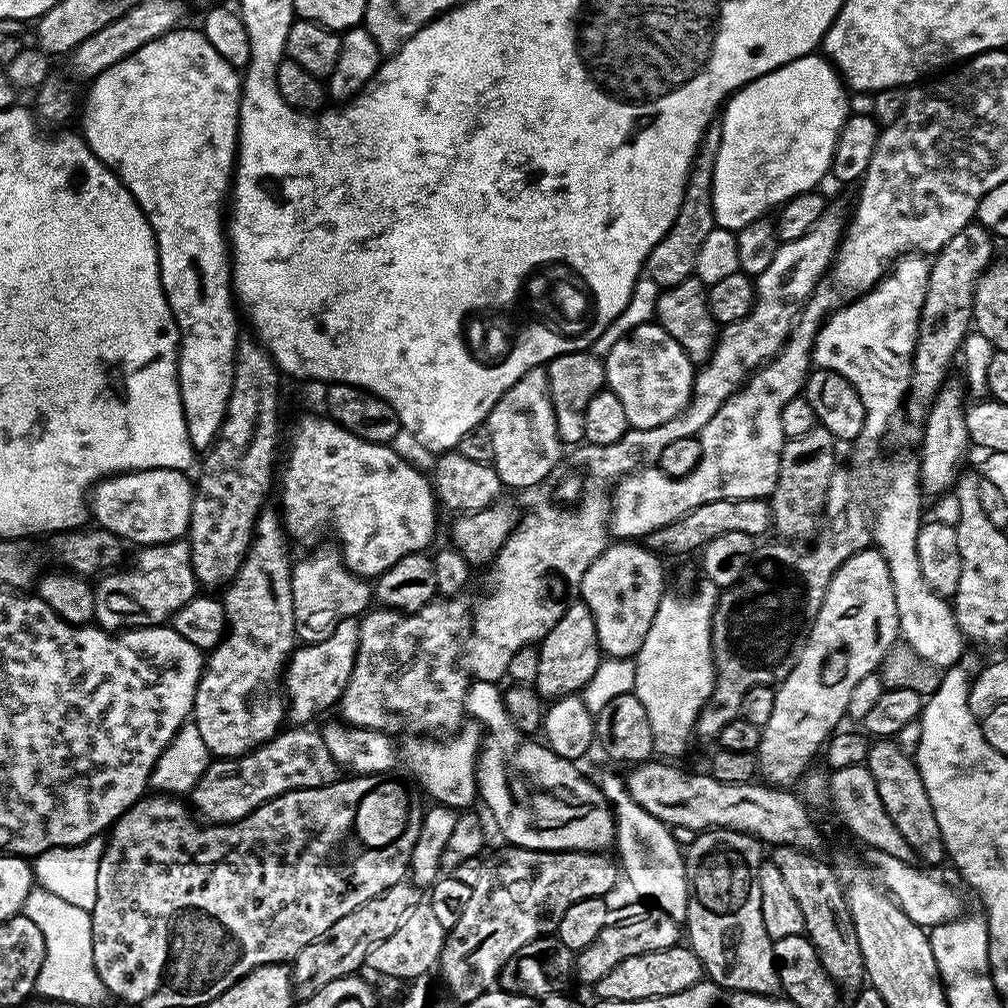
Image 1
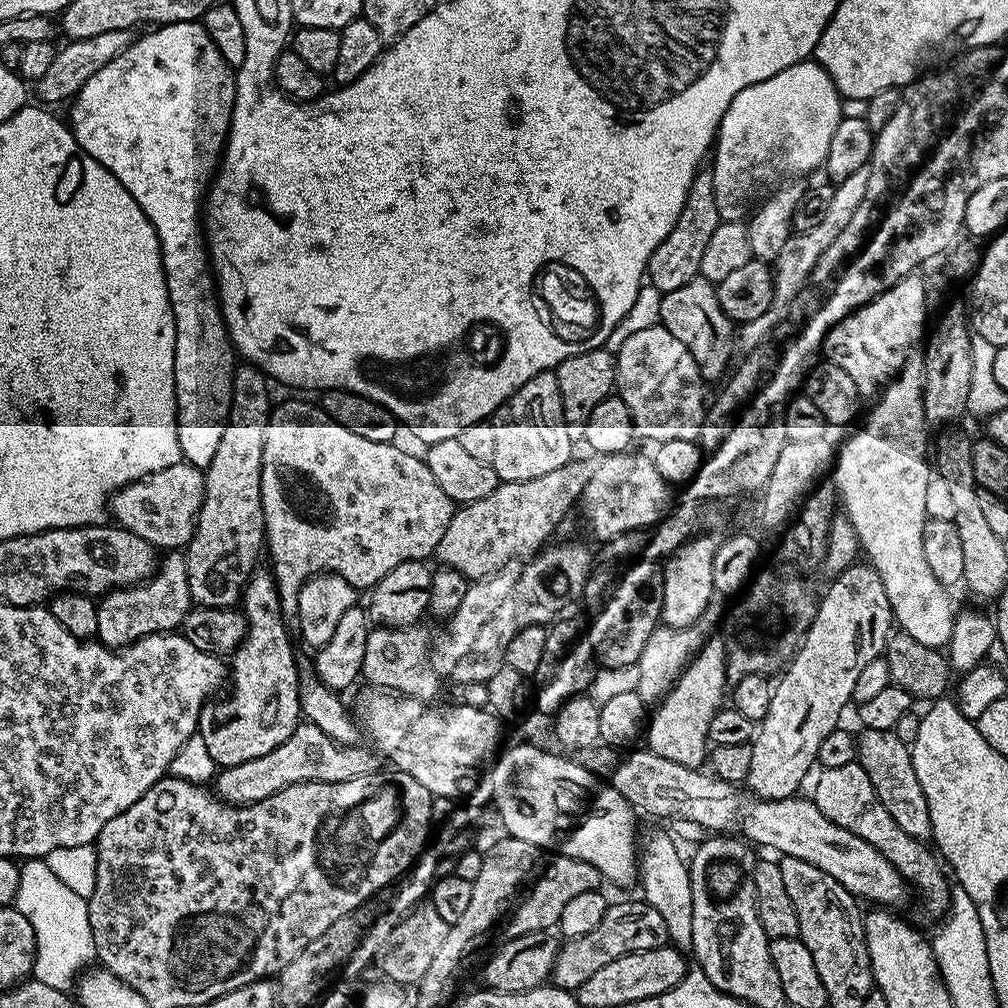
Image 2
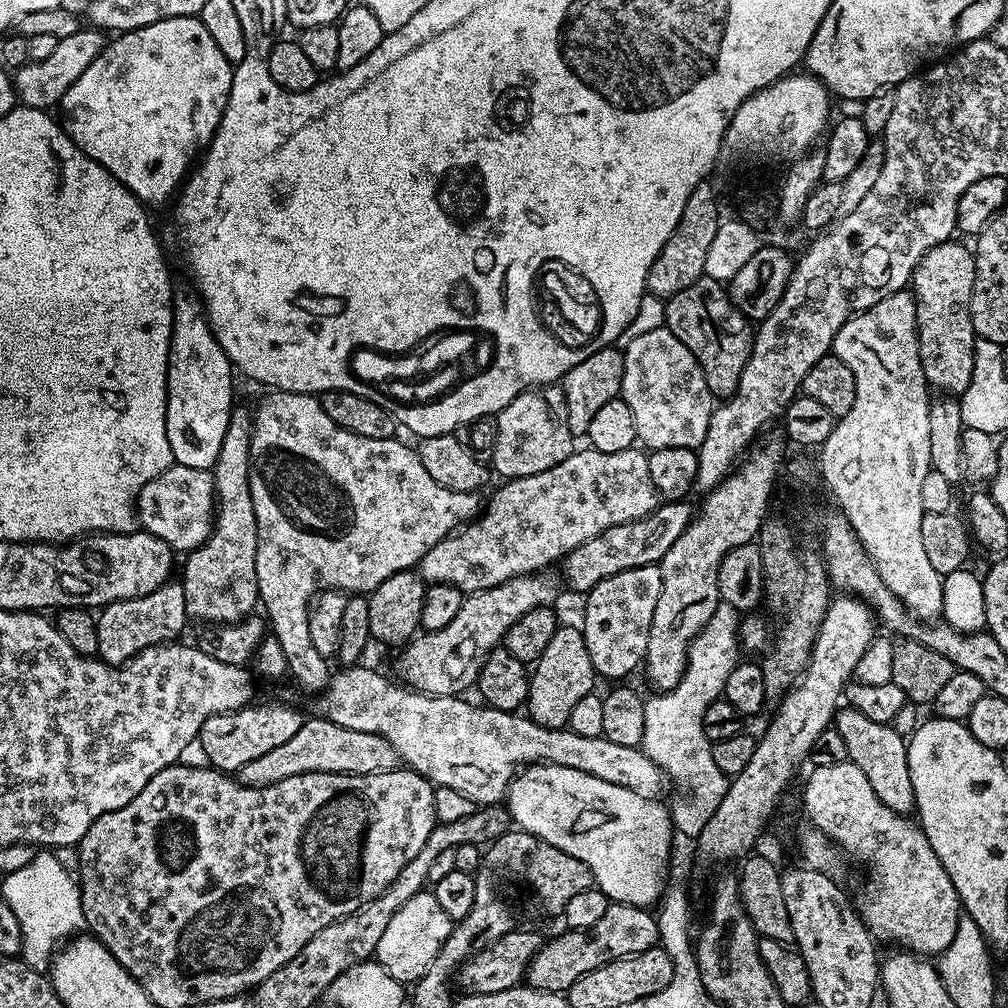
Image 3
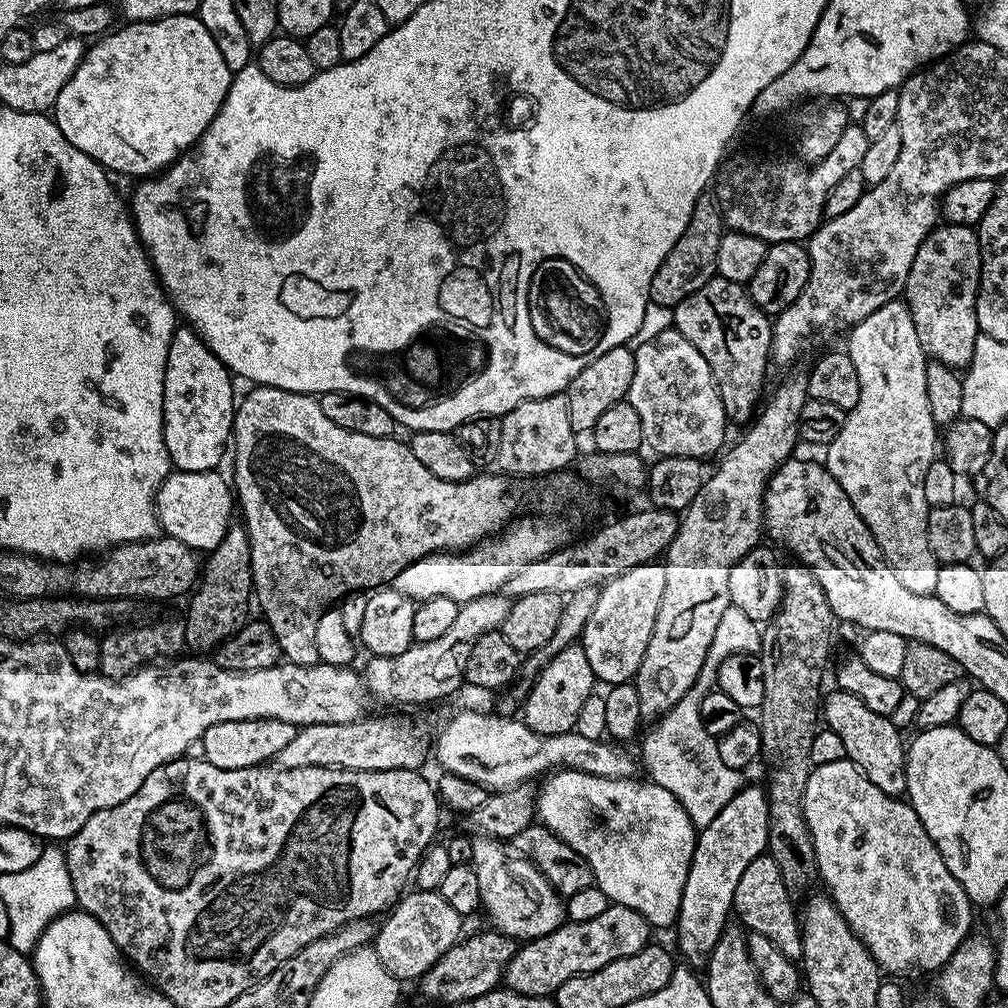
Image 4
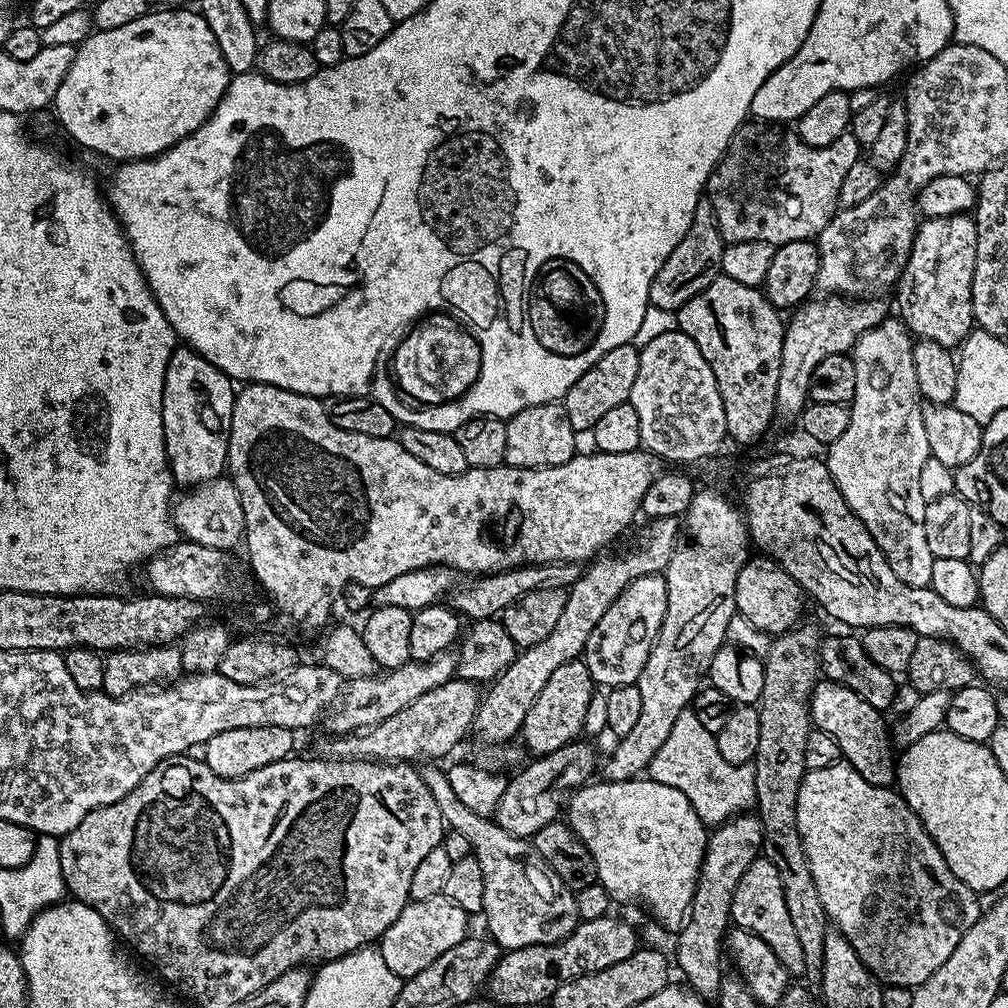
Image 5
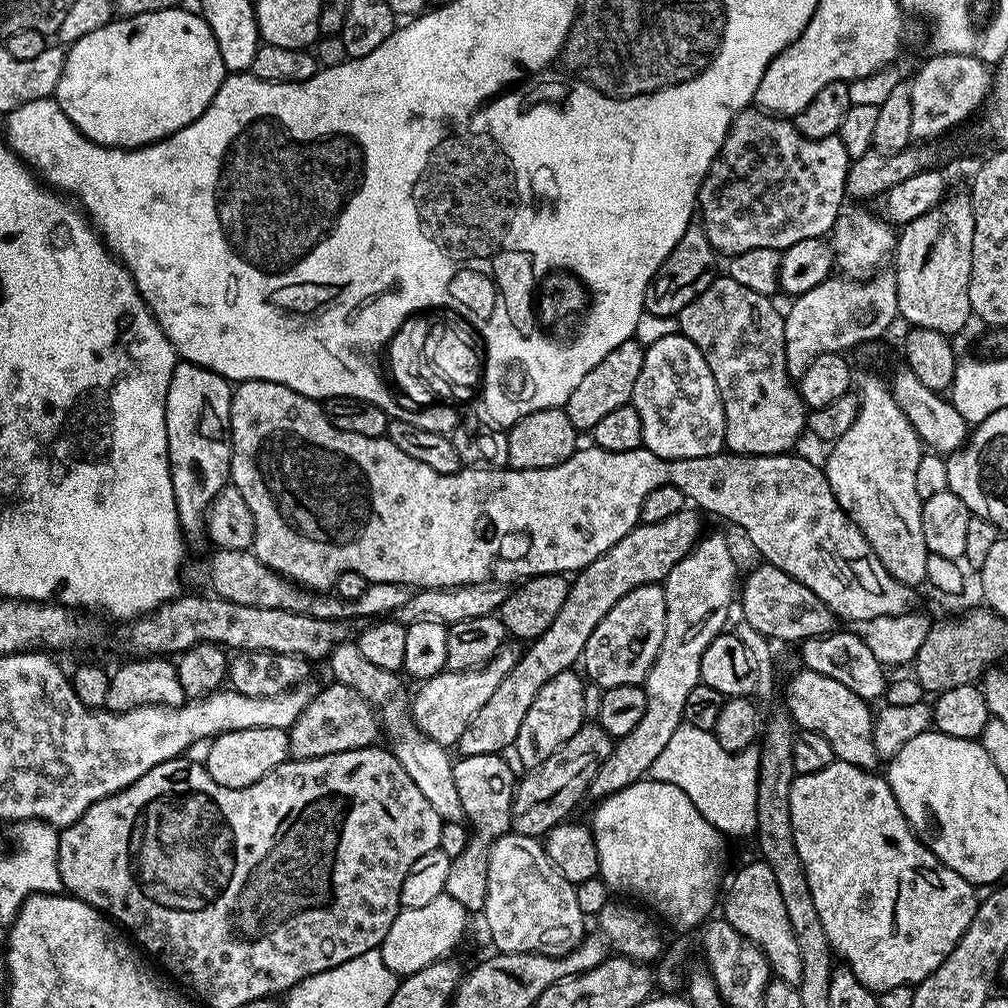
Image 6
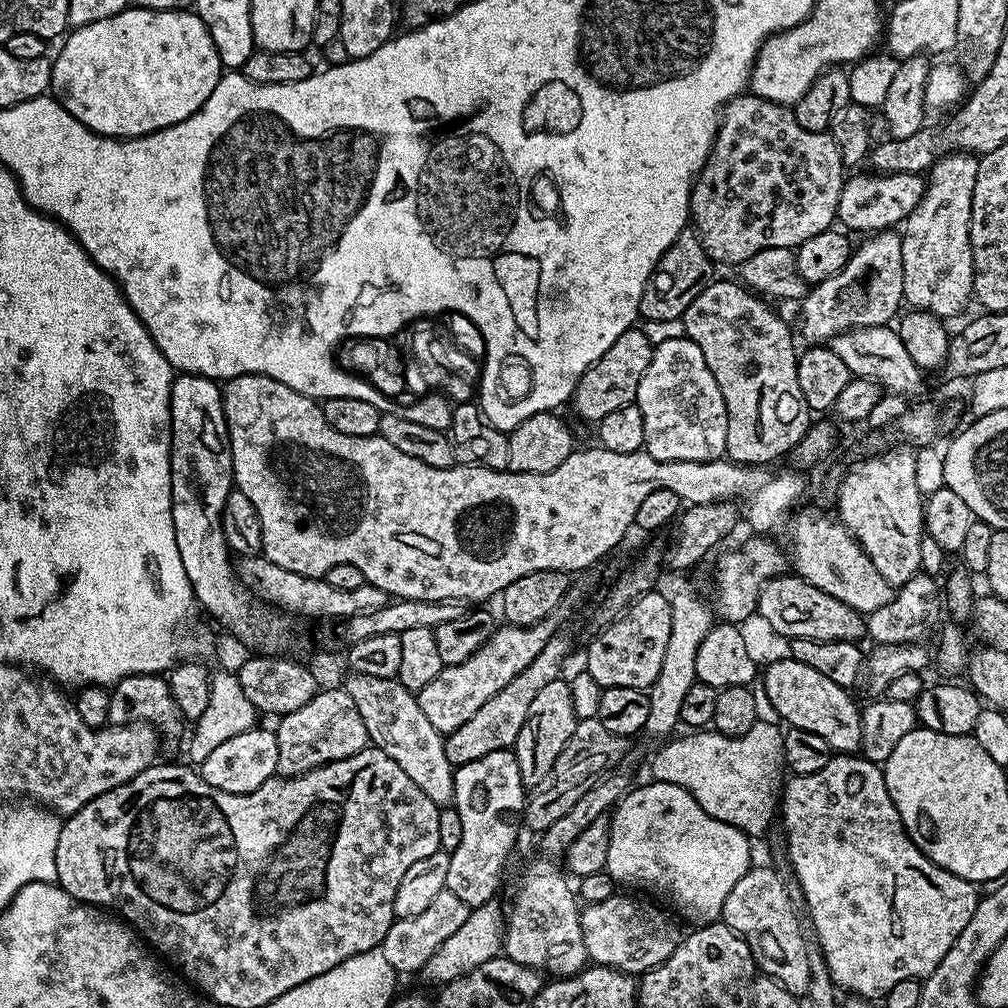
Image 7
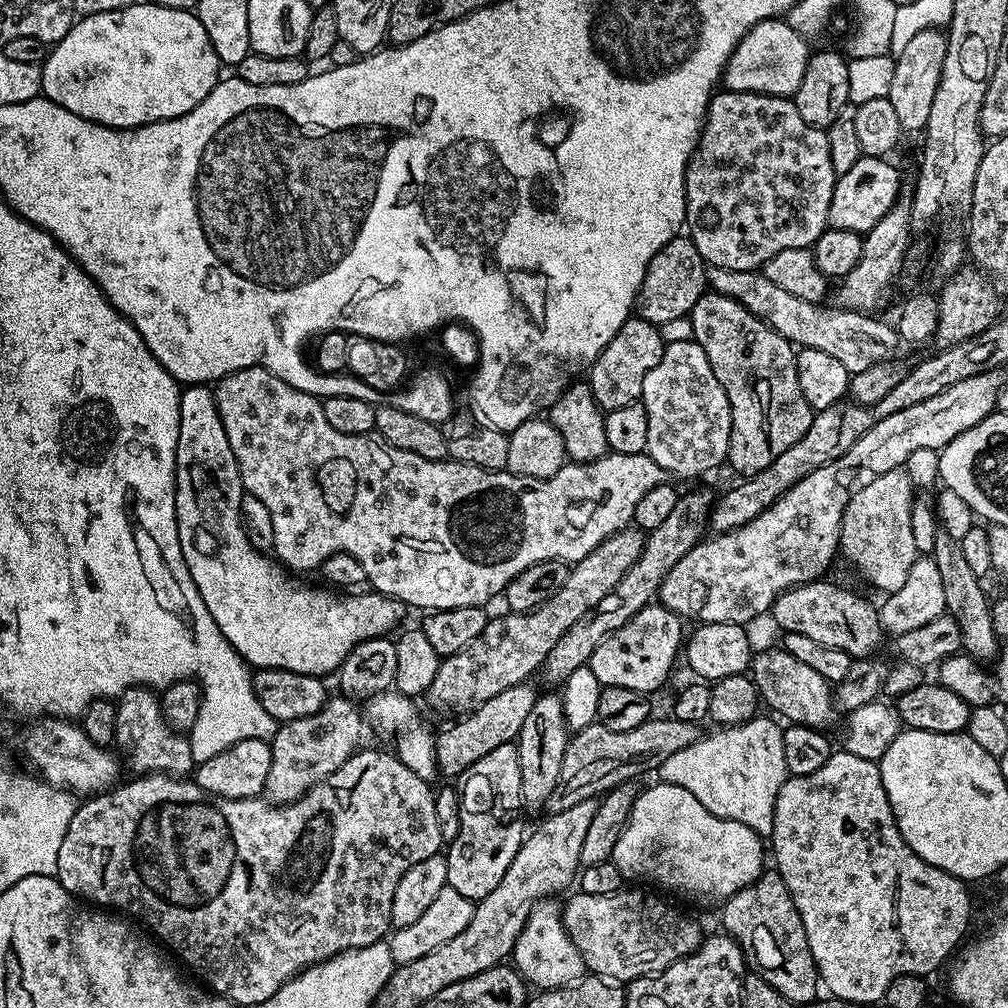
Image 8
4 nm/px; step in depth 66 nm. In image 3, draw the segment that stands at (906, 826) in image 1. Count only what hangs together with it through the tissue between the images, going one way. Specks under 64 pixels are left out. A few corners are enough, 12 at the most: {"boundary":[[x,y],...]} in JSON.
{"boundary":[[844,706],[848,759],[899,816],[916,811],[908,746],[891,724]]}

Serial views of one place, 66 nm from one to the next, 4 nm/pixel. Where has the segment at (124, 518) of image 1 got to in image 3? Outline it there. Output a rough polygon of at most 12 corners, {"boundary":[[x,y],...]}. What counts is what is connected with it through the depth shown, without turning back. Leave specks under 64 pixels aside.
{"boundary":[[173,462],[137,494],[143,531],[177,553],[206,542],[211,471]]}

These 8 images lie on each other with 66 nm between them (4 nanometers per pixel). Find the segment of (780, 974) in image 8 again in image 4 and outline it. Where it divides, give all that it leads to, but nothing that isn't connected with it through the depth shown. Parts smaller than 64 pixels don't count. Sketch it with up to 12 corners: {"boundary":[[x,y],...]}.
{"boundary":[[767,854],[754,858],[732,903],[748,932],[786,958],[804,954],[793,895]]}

